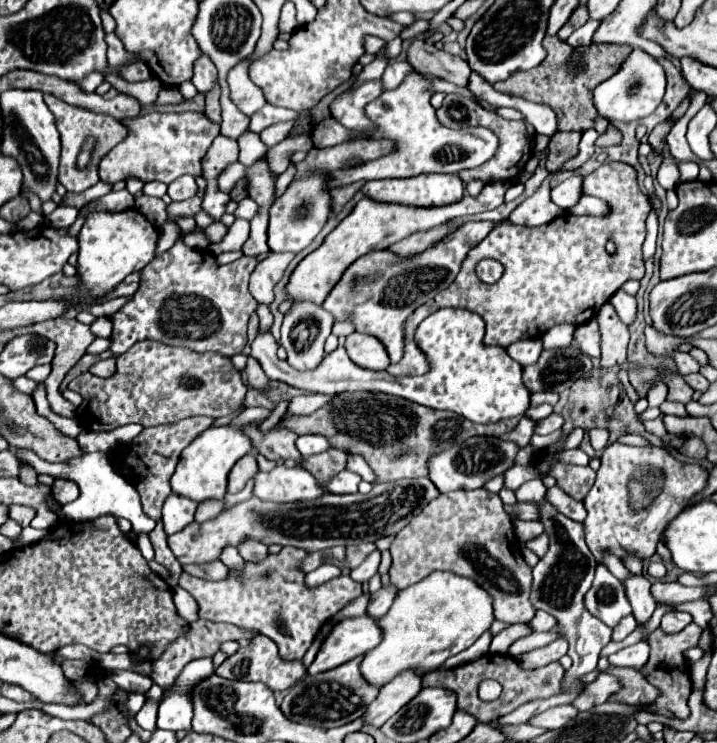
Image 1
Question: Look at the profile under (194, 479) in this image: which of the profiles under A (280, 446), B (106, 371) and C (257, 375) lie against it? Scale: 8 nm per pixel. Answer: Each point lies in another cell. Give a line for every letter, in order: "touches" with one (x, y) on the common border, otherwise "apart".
A: touches (248, 437)
B: apart
C: apart

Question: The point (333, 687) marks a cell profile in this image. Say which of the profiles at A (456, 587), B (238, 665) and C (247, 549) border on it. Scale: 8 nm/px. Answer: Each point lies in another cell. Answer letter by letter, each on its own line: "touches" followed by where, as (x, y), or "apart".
A: touches (363, 675)
B: touches (296, 682)
C: apart

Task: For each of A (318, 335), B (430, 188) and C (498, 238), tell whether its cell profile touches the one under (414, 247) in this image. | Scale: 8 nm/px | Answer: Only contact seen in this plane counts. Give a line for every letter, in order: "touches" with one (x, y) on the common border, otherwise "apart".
A: apart
B: apart
C: apart

